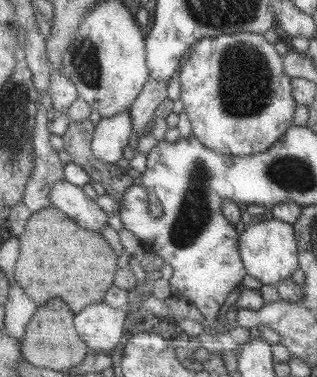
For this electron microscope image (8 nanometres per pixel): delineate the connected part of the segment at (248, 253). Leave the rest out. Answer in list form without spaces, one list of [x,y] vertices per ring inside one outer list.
[[[247,219],[239,234],[238,248],[246,274],[256,278],[261,284],[277,288],[279,281],[291,277],[298,268],[297,243],[292,224],[277,219]]]

